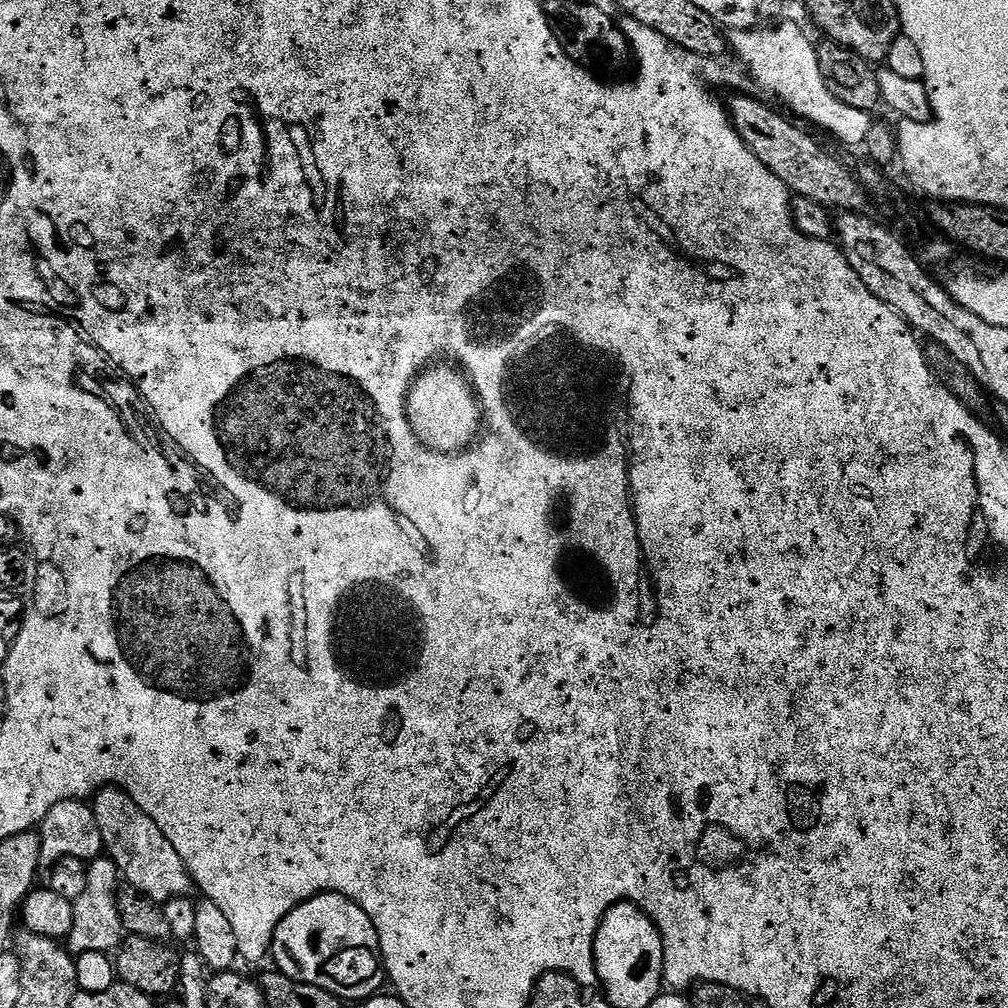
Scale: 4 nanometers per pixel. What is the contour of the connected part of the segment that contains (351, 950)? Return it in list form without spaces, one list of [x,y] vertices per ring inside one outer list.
[[[333,892],[302,902],[278,922],[272,935],[270,960],[284,976],[320,988],[335,999],[371,1000],[386,984],[380,943],[370,918],[354,902]]]

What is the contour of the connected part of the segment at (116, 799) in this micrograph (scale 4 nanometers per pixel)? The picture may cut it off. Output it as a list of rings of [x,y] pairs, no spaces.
[[[105,786],[95,793],[90,807],[96,815],[107,859],[116,863],[116,871],[128,879],[129,889],[141,892],[161,906],[176,897],[187,897],[193,887],[192,877],[184,869],[178,852],[170,846],[158,826],[134,801],[116,786]]]

